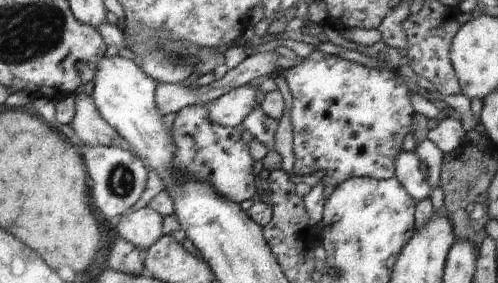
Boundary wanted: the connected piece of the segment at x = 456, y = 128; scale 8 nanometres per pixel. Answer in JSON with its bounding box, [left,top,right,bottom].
[427,117,465,156]

